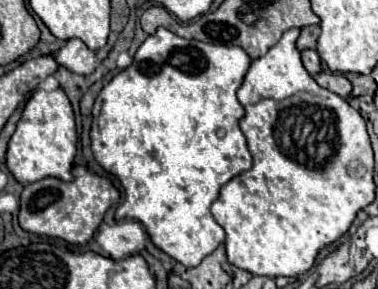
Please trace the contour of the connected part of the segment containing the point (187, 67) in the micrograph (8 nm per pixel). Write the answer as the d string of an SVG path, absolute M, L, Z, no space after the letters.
M157 28L155 34L147 36L147 40L139 46L137 54L133 56L133 64L125 70L121 70L117 76L111 78L109 84L103 86L103 90L99 92L99 96L95 98L95 106L93 106L93 126L91 126L91 148L95 154L95 160L113 176L117 176L121 180L121 186L125 188L125 198L121 202L121 206L115 212L115 220L123 220L123 218L131 218L137 220L145 226L147 234L151 236L151 242L155 246L159 246L165 254L169 254L171 258L175 258L177 262L181 262L183 266L197 266L205 256L209 256L223 240L225 240L225 232L223 228L215 222L213 214L211 214L211 202L219 196L219 190L223 184L227 184L235 174L249 170L251 168L251 154L247 150L247 140L239 128L239 118L243 116L243 106L239 104L235 92L243 82L243 76L247 72L251 64L251 58L247 56L247 52L239 46L225 46L225 44L205 44L199 40L185 40L177 34L173 34L167 28Z

